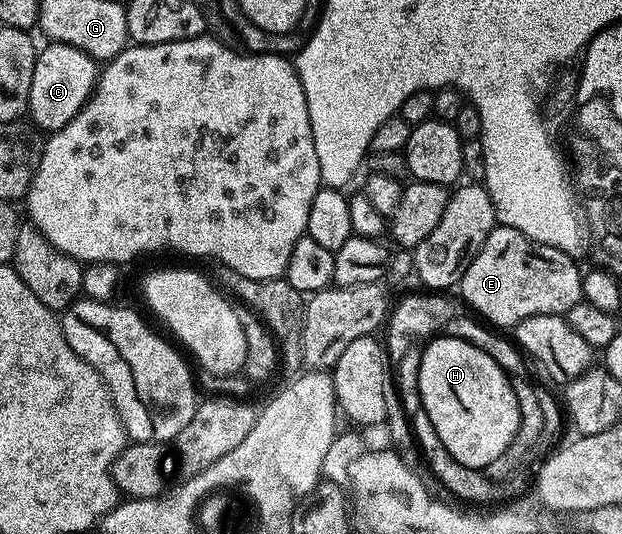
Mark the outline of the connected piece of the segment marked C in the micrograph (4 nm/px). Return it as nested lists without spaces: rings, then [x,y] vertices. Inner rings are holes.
[[[49,42],[44,46],[39,48],[34,65],[28,115],[41,132],[51,133],[65,127],[88,104],[88,99],[96,89],[98,63],[82,53],[82,49],[74,49],[65,43]]]

